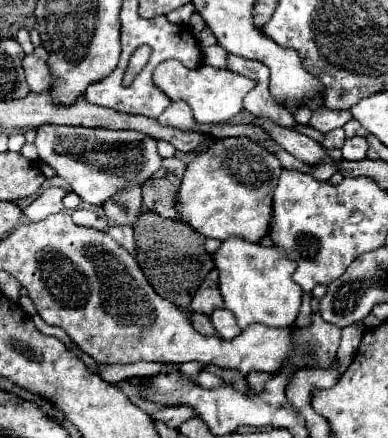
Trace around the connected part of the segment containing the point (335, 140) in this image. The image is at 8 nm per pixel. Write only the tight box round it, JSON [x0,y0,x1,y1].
[321,129,345,149]

